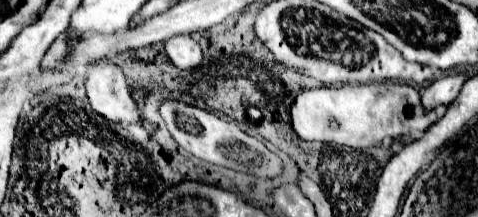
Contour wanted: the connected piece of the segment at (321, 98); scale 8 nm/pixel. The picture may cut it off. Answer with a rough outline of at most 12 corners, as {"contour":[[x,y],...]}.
{"contour":[[401,83],[301,91],[291,125],[305,141],[355,149],[427,131]]}

